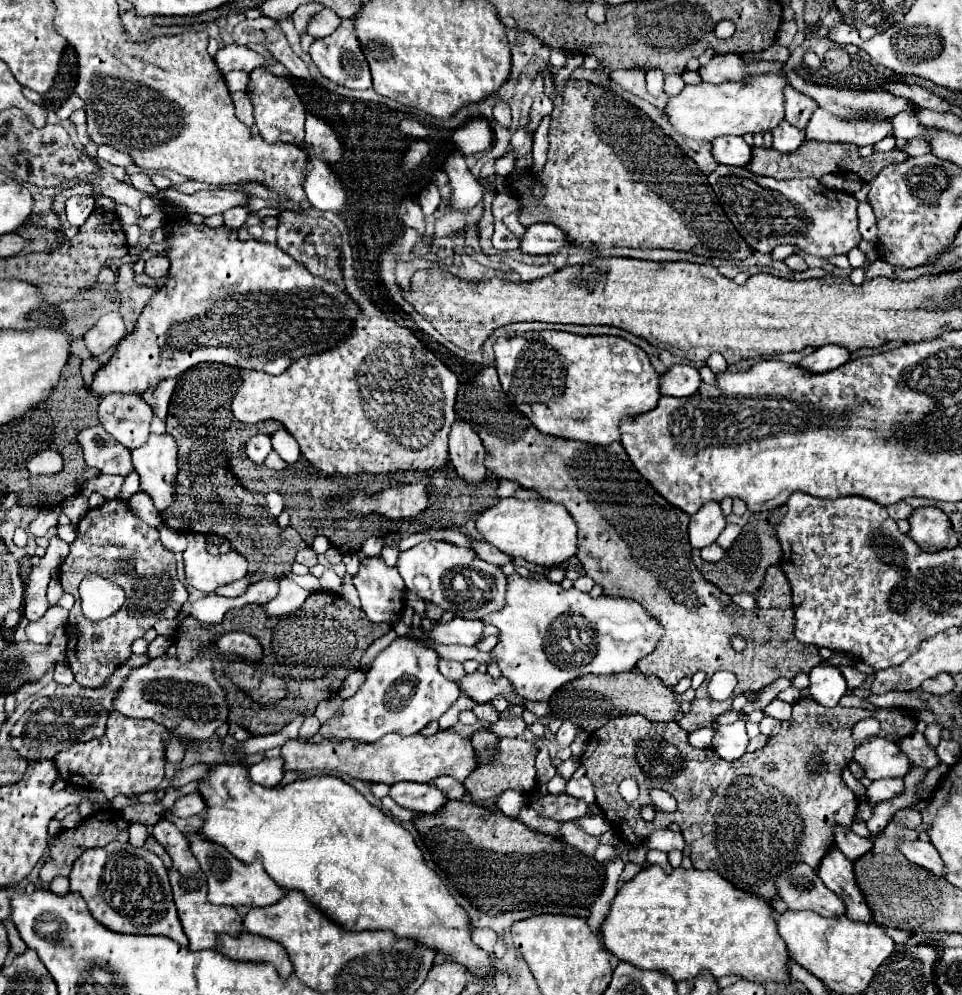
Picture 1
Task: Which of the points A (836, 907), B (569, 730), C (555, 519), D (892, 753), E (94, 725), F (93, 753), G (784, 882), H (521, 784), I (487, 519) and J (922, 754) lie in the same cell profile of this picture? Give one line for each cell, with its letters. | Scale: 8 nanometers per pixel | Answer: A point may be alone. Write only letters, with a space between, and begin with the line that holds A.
A G
B
C I
D
E
F
H
J

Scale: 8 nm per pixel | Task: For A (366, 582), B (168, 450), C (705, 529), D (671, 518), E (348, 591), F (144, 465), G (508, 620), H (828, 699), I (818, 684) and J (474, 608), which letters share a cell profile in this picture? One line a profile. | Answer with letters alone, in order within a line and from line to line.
A
B F
C
D
E
G
H I
J

